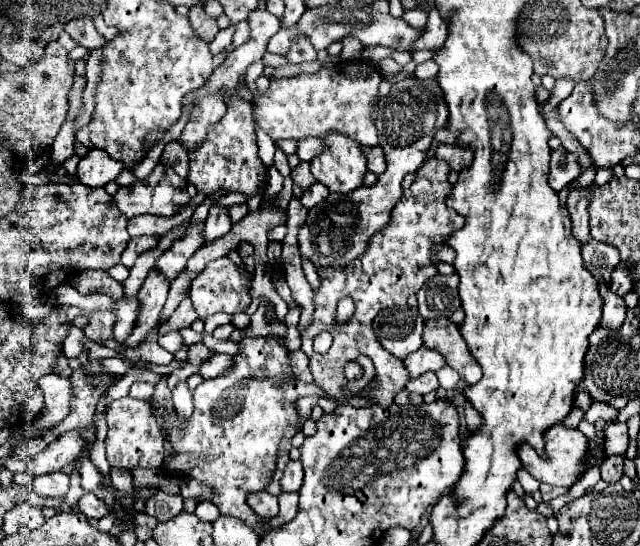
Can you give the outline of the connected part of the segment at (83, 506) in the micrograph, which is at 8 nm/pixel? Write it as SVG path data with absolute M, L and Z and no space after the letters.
M88 492L78 500L78 512L82 512L86 518L102 518L108 514L104 502Z

